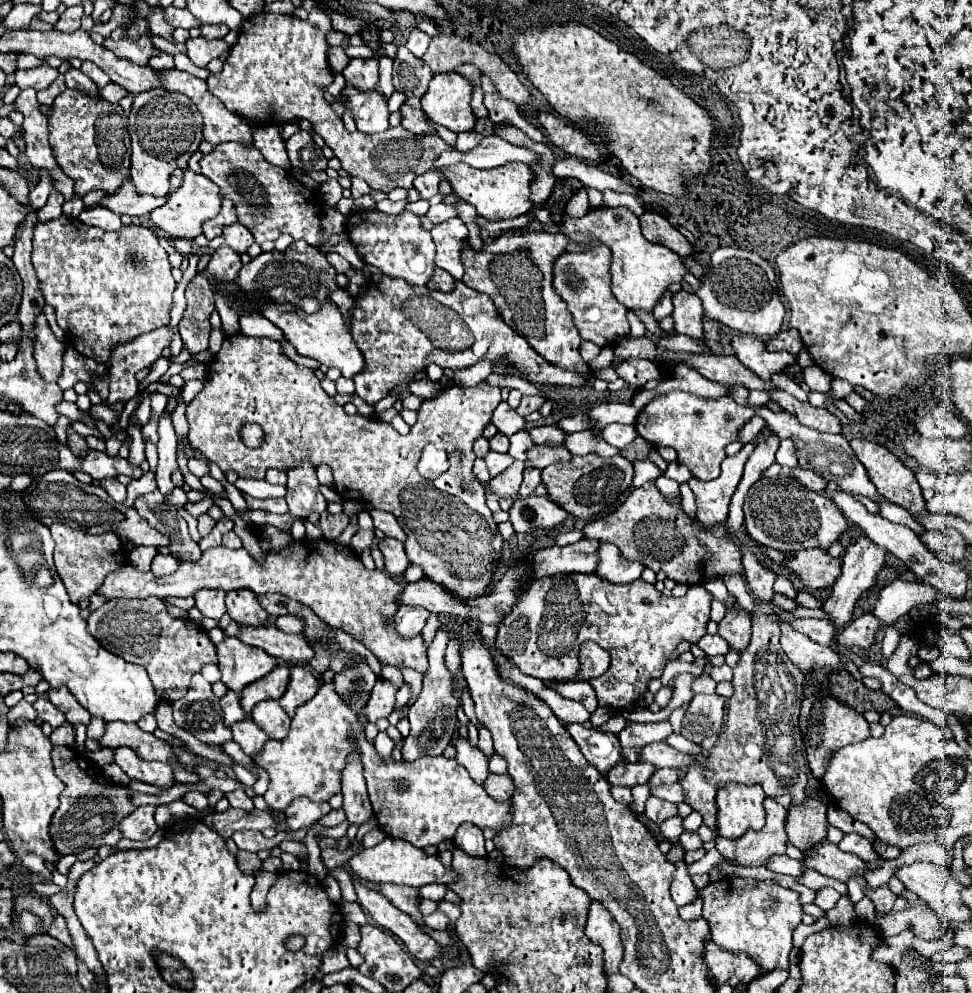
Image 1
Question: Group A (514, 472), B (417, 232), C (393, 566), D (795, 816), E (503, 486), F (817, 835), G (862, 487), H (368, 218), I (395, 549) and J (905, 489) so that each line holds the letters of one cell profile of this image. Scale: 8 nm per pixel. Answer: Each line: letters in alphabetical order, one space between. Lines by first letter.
A E
B H
C I
D F
G
J

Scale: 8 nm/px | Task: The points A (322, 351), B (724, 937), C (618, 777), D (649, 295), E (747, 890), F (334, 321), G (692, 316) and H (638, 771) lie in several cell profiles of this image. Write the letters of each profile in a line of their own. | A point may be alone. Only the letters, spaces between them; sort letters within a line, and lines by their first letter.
A F
B E
C H
D
G

